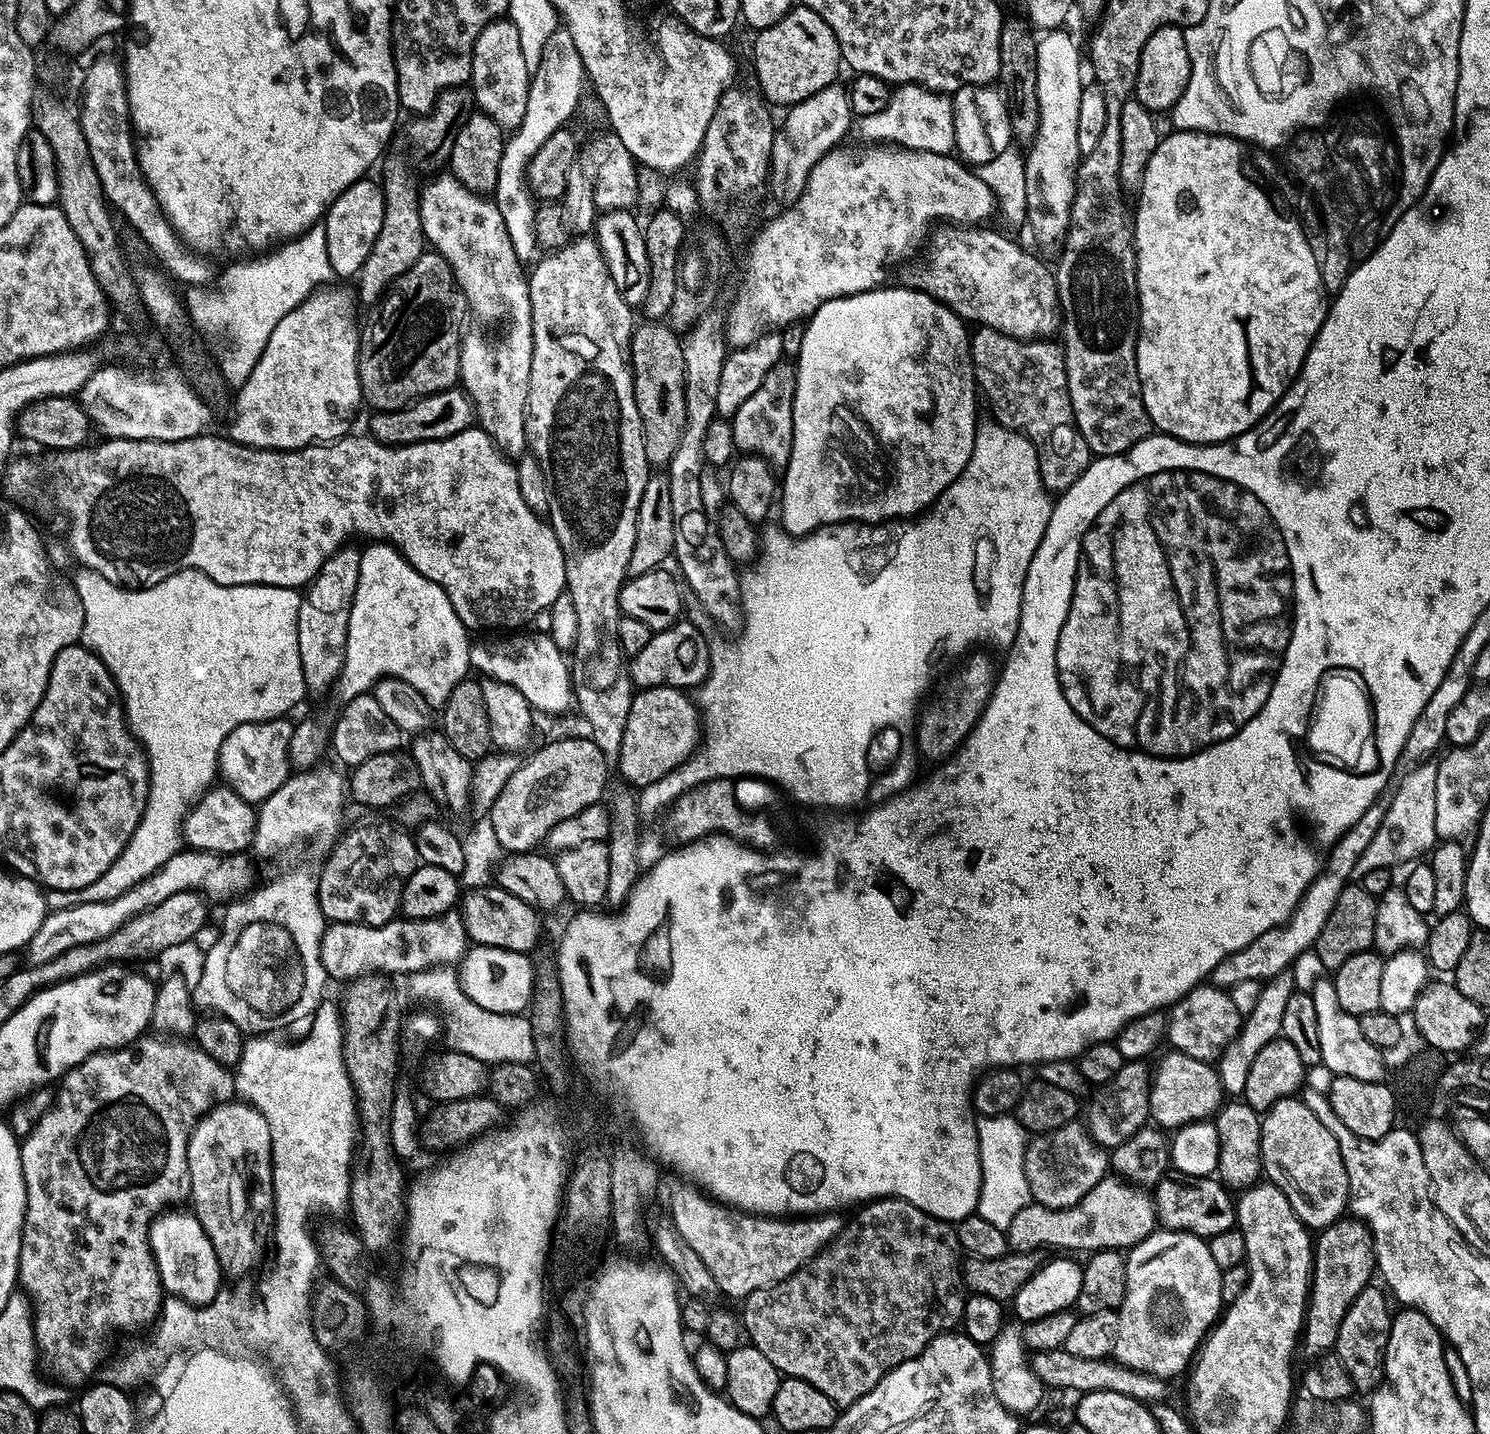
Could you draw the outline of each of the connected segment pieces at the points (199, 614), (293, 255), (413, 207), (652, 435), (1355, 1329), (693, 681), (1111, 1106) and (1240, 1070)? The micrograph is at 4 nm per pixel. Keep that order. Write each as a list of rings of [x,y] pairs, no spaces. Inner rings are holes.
[[[83,566],[77,567],[74,583],[76,593],[82,602],[84,611],[84,625],[79,643],[83,647],[94,652],[99,660],[106,666],[106,670],[112,676],[112,681],[116,683],[116,689],[120,692],[120,699],[124,705],[124,719],[128,721],[128,730],[140,741],[141,745],[149,746],[153,744],[156,749],[150,752],[150,779],[148,781],[148,801],[146,810],[134,830],[134,834],[126,842],[122,854],[114,858],[110,870],[98,878],[98,882],[90,882],[77,892],[52,892],[50,904],[53,909],[68,908],[71,904],[85,904],[86,902],[106,902],[110,898],[118,898],[118,894],[126,894],[130,886],[145,880],[150,874],[154,874],[174,853],[181,851],[182,833],[184,830],[184,820],[187,819],[193,806],[208,793],[208,789],[213,787],[218,776],[218,765],[220,763],[220,747],[228,735],[238,726],[243,724],[260,724],[264,720],[278,720],[289,715],[288,711],[306,696],[304,687],[304,675],[302,674],[302,658],[298,654],[298,614],[300,613],[301,593],[295,588],[279,588],[273,584],[243,584],[242,586],[226,586],[214,582],[196,568],[187,568],[181,572],[170,574],[162,582],[158,582],[149,588],[122,588],[120,585],[102,578],[94,570]],[[256,636],[260,636],[261,644],[255,644]],[[176,643],[188,644],[188,653],[184,660],[176,660]]]
[[[322,222],[305,229],[303,235],[285,241],[274,251],[251,260],[254,261],[228,265],[214,282],[206,286],[191,285],[189,287],[191,289],[184,294],[185,308],[197,331],[203,337],[215,335],[228,340],[230,347],[224,347],[220,356],[217,355],[216,358],[217,367],[223,375],[225,385],[228,386],[237,385],[241,379],[243,380],[252,372],[252,366],[257,364],[278,322],[291,310],[296,309],[315,289],[327,285],[333,279],[330,258],[326,249],[326,230]]]
[[[471,87],[444,89],[444,93],[436,99],[431,110],[413,115],[409,119],[412,121],[404,128],[404,148],[393,147],[383,157],[382,187],[386,214],[382,218],[382,230],[378,230],[378,242],[374,242],[374,250],[370,250],[370,258],[366,258],[358,277],[358,300],[361,305],[372,304],[376,299],[377,303],[396,283],[397,278],[406,274],[406,270],[410,270],[410,266],[414,266],[414,262],[418,262],[418,258],[425,252],[426,241],[420,213],[422,181],[439,173],[443,169],[440,167],[443,164],[445,167],[451,161],[454,138],[458,138],[458,130],[462,130],[473,111]]]
[[[665,323],[637,325],[629,348],[635,401],[642,418],[646,458],[651,467],[665,467],[672,460],[686,426],[685,354],[677,333]]]
[[[1369,1286],[1360,1291],[1358,1298],[1354,1298],[1354,1302],[1346,1310],[1346,1318],[1342,1318],[1342,1326],[1336,1339],[1334,1355],[1340,1360],[1348,1375],[1348,1381],[1357,1393],[1371,1394],[1384,1381],[1386,1342],[1390,1338],[1393,1313],[1388,1312],[1389,1297],[1385,1289],[1380,1288]]]
[[[677,622],[662,629],[660,632],[653,632],[650,642],[642,647],[642,650],[631,657],[628,664],[628,675],[632,677],[632,683],[637,689],[646,689],[652,687],[672,687],[681,690],[695,689],[704,683],[708,676],[710,667],[710,644],[704,641],[704,636],[692,624]]]
[[[1130,1060],[1124,1063],[1122,1070],[1110,1078],[1110,1082],[1099,1085],[1092,1096],[1092,1105],[1088,1108],[1086,1127],[1088,1132],[1106,1149],[1117,1148],[1126,1142],[1137,1130],[1149,1123],[1148,1107],[1153,1073],[1144,1060]]]
[[[1288,967],[1272,978],[1265,979],[1258,994],[1257,1005],[1248,1016],[1243,1019],[1239,1034],[1220,1056],[1216,1069],[1220,1076],[1220,1083],[1227,1093],[1243,1093],[1246,1077],[1250,1072],[1250,1065],[1254,1062],[1263,1046],[1280,1036],[1283,1013],[1294,992],[1297,991],[1294,972]]]

